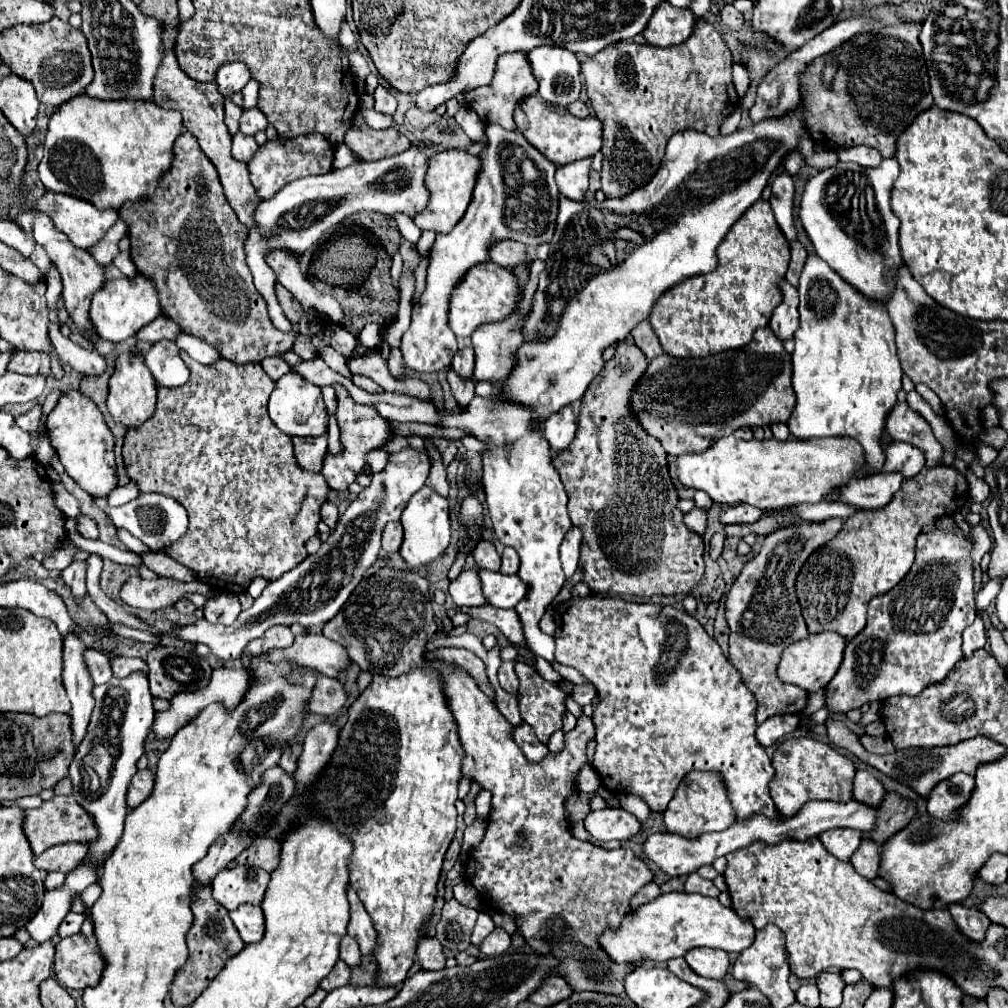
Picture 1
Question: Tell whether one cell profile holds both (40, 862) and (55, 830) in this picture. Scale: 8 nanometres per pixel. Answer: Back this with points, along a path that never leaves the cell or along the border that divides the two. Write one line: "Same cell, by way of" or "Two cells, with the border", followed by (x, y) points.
Two cells, with the border (34, 856), (41, 855), (43, 851), (46, 851), (49, 847), (52, 847), (53, 845), (60, 845), (68, 842), (85, 842), (88, 844)

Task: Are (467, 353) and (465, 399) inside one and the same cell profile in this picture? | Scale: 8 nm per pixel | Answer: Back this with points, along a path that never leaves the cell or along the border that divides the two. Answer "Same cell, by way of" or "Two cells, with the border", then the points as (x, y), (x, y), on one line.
Two cells, with the border (451, 366), (453, 366), (453, 369), (461, 377), (472, 378)

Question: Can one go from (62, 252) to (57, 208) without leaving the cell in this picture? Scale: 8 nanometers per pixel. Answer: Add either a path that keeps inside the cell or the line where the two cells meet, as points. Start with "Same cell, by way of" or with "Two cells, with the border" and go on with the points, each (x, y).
Two cells, with the border (39, 216), (49, 218), (52, 221), (52, 226), (55, 226), (55, 229), (60, 231), (60, 234), (65, 234), (75, 247), (82, 250)

